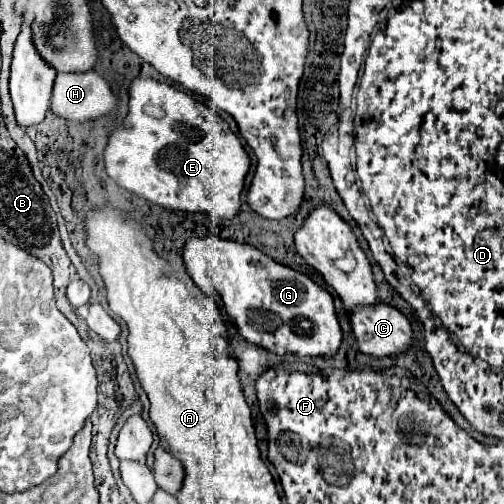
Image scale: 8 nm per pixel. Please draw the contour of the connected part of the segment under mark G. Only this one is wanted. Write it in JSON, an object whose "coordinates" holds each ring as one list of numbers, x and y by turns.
{"coordinates":[[221,236,213,238,189,238,183,246,183,262,187,274,201,288,203,294,215,290,223,302,223,308,229,320,239,328,241,336,265,350,271,350,279,356,297,354,297,356,327,356,335,354,341,344,341,328,337,322,333,296,319,284,315,284,307,274,297,272,285,264,275,262,259,248,251,244,241,244,235,240,225,240]]}

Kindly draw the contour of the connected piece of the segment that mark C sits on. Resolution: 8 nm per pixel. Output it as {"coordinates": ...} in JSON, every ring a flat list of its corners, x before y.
{"coordinates":[[385,302,357,306,351,312,351,326,361,352,377,358,399,354,413,342,409,320]]}

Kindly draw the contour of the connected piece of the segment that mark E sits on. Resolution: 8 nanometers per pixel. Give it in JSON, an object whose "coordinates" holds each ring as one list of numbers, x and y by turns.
{"coordinates":[[141,76,131,80,127,116,123,118,121,126,113,130,105,146,107,174,119,186,163,208,207,212,219,218,233,218,239,212,243,180,249,164,251,160,243,150,239,138,217,112,213,112,205,104,197,104,189,94,169,84]]}

